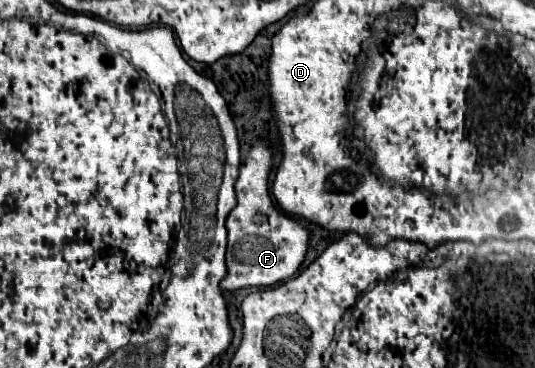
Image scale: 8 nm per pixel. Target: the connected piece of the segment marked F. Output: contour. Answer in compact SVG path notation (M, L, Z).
M254 143L248 157L240 167L240 177L236 181L238 203L226 219L228 229L228 251L226 267L228 275L222 279L220 287L234 291L242 287L270 287L288 277L292 277L304 255L308 251L308 229L280 213L268 193L268 171L272 167L270 149L266 143Z

